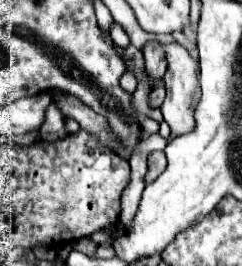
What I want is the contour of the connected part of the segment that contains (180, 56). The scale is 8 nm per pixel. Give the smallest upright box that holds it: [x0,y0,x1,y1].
[160,42,198,138]

